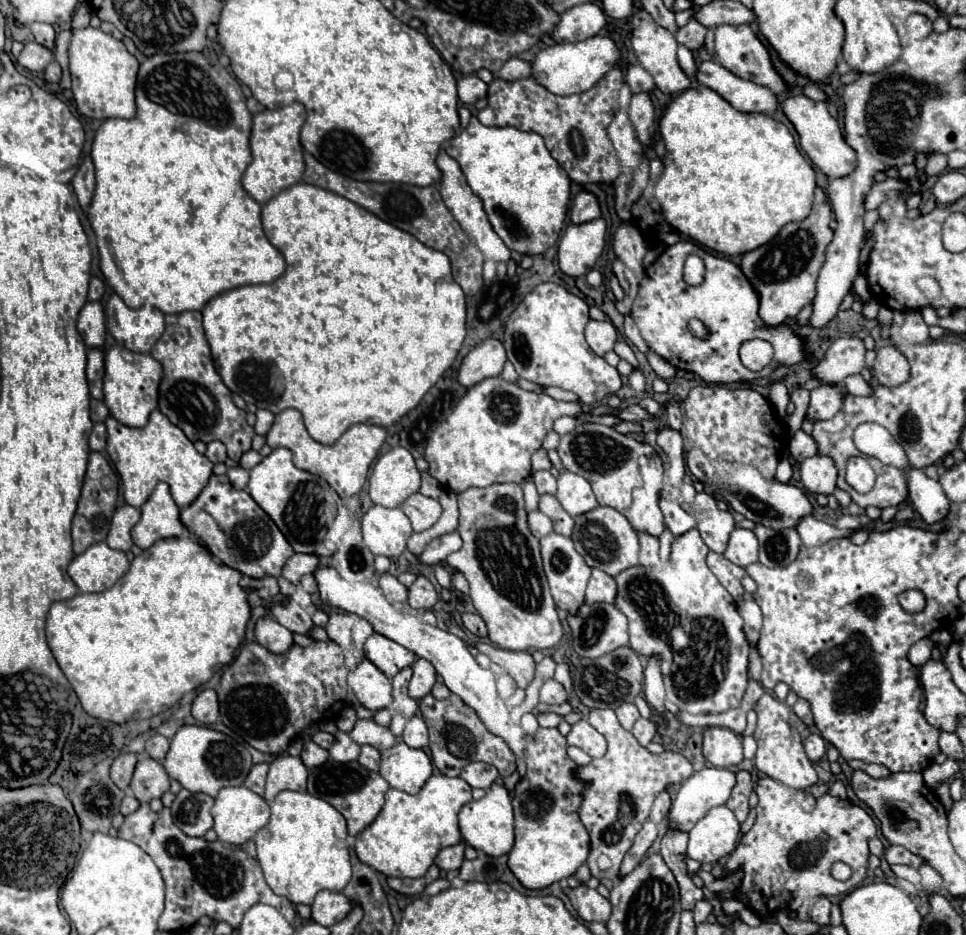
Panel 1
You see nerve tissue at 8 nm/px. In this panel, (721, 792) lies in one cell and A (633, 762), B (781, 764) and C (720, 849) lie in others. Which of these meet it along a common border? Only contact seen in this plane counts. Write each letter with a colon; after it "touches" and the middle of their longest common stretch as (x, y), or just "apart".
A: touches (685, 779)
B: apart
C: touches (705, 815)

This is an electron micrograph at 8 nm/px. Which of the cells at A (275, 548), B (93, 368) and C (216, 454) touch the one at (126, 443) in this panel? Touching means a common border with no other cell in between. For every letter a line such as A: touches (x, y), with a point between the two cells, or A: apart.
A: touches (202, 490)
B: apart
C: touches (208, 458)

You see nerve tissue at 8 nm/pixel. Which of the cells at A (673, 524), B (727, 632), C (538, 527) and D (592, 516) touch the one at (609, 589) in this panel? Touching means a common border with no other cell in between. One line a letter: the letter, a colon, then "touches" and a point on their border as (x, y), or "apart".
A: apart
B: touches (616, 589)
C: apart
D: touches (603, 571)

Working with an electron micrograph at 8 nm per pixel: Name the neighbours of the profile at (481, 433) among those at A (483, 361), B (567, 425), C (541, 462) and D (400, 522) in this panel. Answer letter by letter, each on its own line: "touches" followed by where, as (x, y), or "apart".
A: touches (482, 380)
B: touches (562, 416)
C: touches (531, 457)
D: apart

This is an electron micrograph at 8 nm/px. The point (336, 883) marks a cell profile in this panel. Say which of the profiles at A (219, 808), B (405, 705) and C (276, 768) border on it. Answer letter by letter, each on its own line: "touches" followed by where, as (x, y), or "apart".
A: touches (267, 821)
B: apart
C: touches (289, 790)

